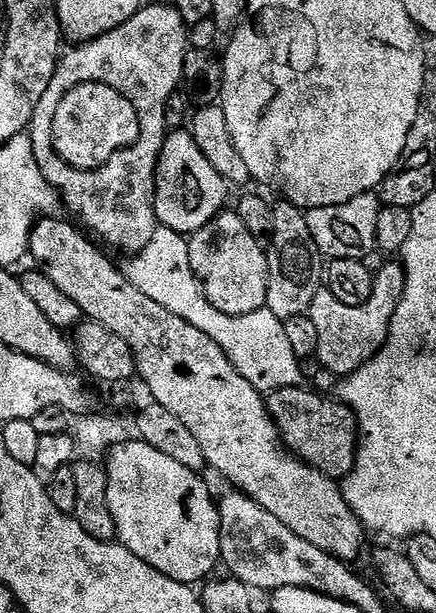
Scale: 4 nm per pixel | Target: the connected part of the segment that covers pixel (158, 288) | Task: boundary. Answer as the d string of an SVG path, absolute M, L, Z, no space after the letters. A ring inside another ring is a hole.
M159 228L151 236L151 242L128 261L123 266L127 280L131 280L131 284L143 292L143 296L151 296L155 304L163 304L167 312L175 312L175 316L187 320L187 324L195 324L199 332L207 332L207 336L211 336L211 340L223 348L227 360L231 360L234 368L256 390L272 392L298 385L301 367L291 352L284 321L275 317L267 308L245 314L241 318L232 318L211 305L191 268L186 235Z

